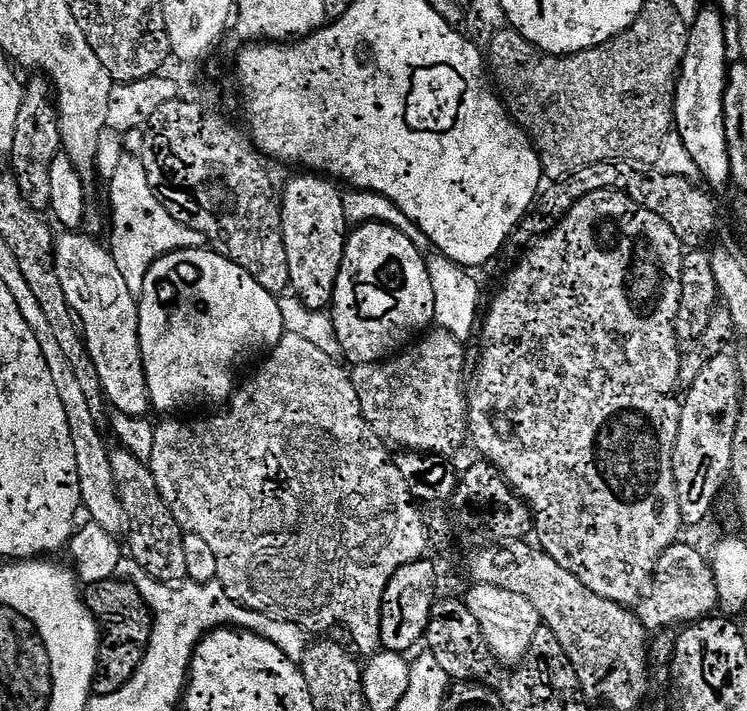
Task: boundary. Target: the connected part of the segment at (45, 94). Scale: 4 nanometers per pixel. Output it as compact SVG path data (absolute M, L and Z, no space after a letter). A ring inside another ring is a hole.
M39 75L24 88L24 100L18 110L18 126L14 126L14 142L10 159L10 171L16 176L21 190L33 208L49 207L50 168L56 156L61 155L60 121L54 103L54 90L47 75Z

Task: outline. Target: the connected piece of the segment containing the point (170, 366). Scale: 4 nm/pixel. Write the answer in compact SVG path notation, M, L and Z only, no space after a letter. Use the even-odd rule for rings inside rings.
M207 247L203 248L183 248L182 250L178 250L177 252L167 252L165 256L162 258L158 258L155 260L154 263L150 266L150 270L146 274L146 278L144 279L144 285L142 286L142 290L138 294L138 303L140 306L140 317L138 318L138 338L140 339L140 349L142 350L142 358L144 359L144 369L146 370L146 382L148 383L148 399L150 401L151 407L153 409L156 408L160 412L160 414L176 414L179 412L176 412L179 410L179 408L192 408L195 406L195 404L220 404L216 406L224 406L229 403L232 399L232 393L234 389L237 387L238 379L236 380L236 367L239 366L240 363L243 362L243 360L248 360L251 358L251 356L259 357L261 354L267 353L269 350L271 350L276 343L284 337L285 331L286 331L286 325L284 325L284 312L282 309L280 309L280 304L275 295L273 293L270 293L264 289L264 287L255 280L252 275L250 275L249 272L246 270L242 270L242 266L238 266L235 264L232 260L227 260L225 256L220 256L214 251L209 250Z

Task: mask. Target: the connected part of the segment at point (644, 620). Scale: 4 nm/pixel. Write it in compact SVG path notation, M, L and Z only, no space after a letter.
M677 542L671 544L658 558L655 573L646 595L635 605L634 613L645 629L672 630L675 624L691 626L717 611L718 588L709 557L703 556L696 548Z

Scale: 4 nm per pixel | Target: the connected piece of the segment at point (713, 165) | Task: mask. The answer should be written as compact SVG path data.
M704 6L691 20L686 50L676 77L674 95L670 100L675 135L680 136L687 153L690 154L690 158L696 164L696 172L699 175L704 175L705 182L709 184L707 187L712 190L722 187L724 183L727 185L731 179L730 160L726 150L726 122L724 121L724 91L728 85L728 70L730 67L730 59L728 60L730 36L729 33L728 36L724 33L723 18L725 19L715 7Z

